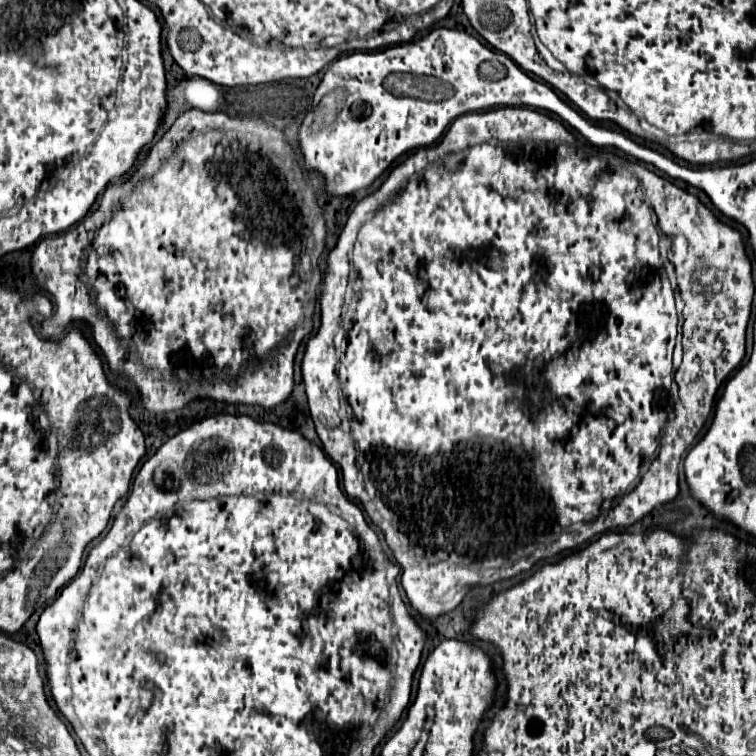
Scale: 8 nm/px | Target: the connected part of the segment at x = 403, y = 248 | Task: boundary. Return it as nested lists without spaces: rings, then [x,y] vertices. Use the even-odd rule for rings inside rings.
[[[502,106],[502,107],[499,107],[499,108],[497,108],[497,110],[495,110],[495,109],[493,109],[493,110],[492,110],[492,112],[491,112],[491,110],[488,110],[488,111],[485,111],[485,112],[482,112],[482,113],[481,113],[481,112],[473,112],[473,113],[467,113],[467,114],[464,114],[464,115],[462,115],[462,116],[460,116],[460,117],[458,117],[458,118],[457,118],[457,119],[456,119],[456,120],[455,120],[455,121],[454,121],[454,122],[453,122],[453,123],[452,123],[452,124],[451,124],[451,126],[450,126],[450,127],[449,127],[449,128],[448,128],[448,129],[447,129],[447,131],[446,131],[446,132],[445,132],[445,134],[444,134],[444,135],[443,135],[443,139],[442,139],[442,141],[441,141],[441,143],[440,143],[440,144],[439,144],[439,143],[437,143],[437,144],[435,144],[435,145],[432,145],[432,147],[431,147],[431,146],[430,146],[430,147],[425,147],[425,148],[423,148],[423,149],[425,149],[425,151],[426,151],[426,152],[424,152],[424,154],[422,154],[422,162],[418,162],[418,166],[414,166],[414,164],[400,164],[400,166],[398,166],[398,168],[396,168],[396,170],[392,170],[392,172],[390,172],[390,174],[410,174],[410,178],[408,178],[408,182],[406,182],[406,186],[404,186],[404,190],[402,190],[402,192],[400,192],[400,194],[398,194],[398,196],[396,196],[396,198],[394,198],[394,200],[392,200],[392,202],[390,202],[390,204],[386,204],[386,206],[384,206],[384,208],[380,208],[380,210],[378,210],[378,212],[376,212],[376,216],[374,216],[374,220],[368,220],[368,222],[366,222],[366,224],[364,224],[364,226],[362,226],[362,228],[360,228],[360,226],[352,226],[352,218],[350,218],[350,216],[348,216],[348,222],[346,222],[346,226],[344,226],[344,230],[342,230],[342,234],[340,234],[340,238],[338,238],[338,244],[336,244],[336,248],[334,248],[334,250],[332,250],[332,252],[330,252],[330,256],[328,256],[328,270],[326,270],[326,276],[324,276],[324,290],[322,290],[322,298],[320,298],[320,306],[322,306],[322,318],[320,318],[320,320],[322,320],[322,324],[320,324],[320,330],[318,330],[318,334],[316,334],[316,336],[312,336],[312,338],[310,338],[310,340],[308,340],[308,344],[306,344],[306,352],[304,352],[304,360],[302,360],[302,364],[301,364],[301,372],[302,372],[302,376],[304,376],[304,386],[306,386],[306,396],[308,396],[308,406],[310,406],[310,414],[312,414],[312,420],[314,420],[314,426],[316,426],[316,432],[318,432],[318,438],[320,438],[320,442],[322,442],[322,450],[324,450],[324,452],[326,452],[326,456],[328,456],[328,458],[330,458],[330,460],[332,460],[332,462],[334,462],[334,464],[338,464],[338,466],[340,466],[340,468],[342,468],[342,478],[344,478],[344,490],[346,490],[346,494],[348,494],[348,496],[350,496],[350,498],[354,498],[354,500],[358,500],[358,502],[362,502],[362,506],[364,506],[364,510],[366,510],[366,514],[368,514],[368,516],[370,516],[370,520],[372,520],[372,522],[374,522],[374,524],[376,524],[376,526],[378,526],[378,528],[380,528],[380,530],[382,530],[382,532],[384,532],[384,538],[386,538],[386,542],[388,542],[388,546],[390,546],[390,550],[392,550],[392,552],[394,552],[394,558],[396,558],[396,562],[398,562],[398,564],[400,564],[400,568],[402,568],[402,588],[404,588],[404,590],[406,590],[406,596],[408,596],[408,600],[410,600],[410,606],[412,606],[412,608],[414,608],[414,610],[416,610],[416,612],[418,612],[418,614],[420,614],[420,616],[424,616],[424,618],[438,618],[438,616],[440,616],[440,614],[446,614],[446,612],[450,612],[450,610],[454,610],[454,608],[456,608],[456,606],[458,606],[458,604],[460,604],[460,602],[462,602],[462,598],[464,598],[464,594],[466,594],[466,592],[468,592],[468,590],[470,590],[470,588],[472,588],[472,586],[476,586],[476,584],[484,584],[484,586],[486,586],[486,584],[494,584],[494,582],[498,582],[498,580],[504,580],[504,578],[512,578],[512,576],[516,576],[516,574],[520,574],[520,572],[526,572],[526,570],[530,570],[530,568],[532,568],[532,566],[534,566],[534,564],[536,564],[536,562],[538,562],[538,560],[542,560],[542,558],[548,558],[548,556],[554,556],[554,554],[560,554],[560,552],[564,552],[564,550],[572,550],[572,548],[576,548],[576,546],[580,546],[580,538],[588,538],[588,540],[590,540],[590,538],[594,538],[594,536],[582,536],[582,534],[586,534],[586,528],[572,528],[572,526],[574,526],[574,524],[578,524],[578,522],[594,522],[594,520],[596,520],[596,518],[598,518],[598,516],[602,516],[602,514],[606,514],[606,512],[610,512],[610,510],[614,510],[614,508],[616,508],[616,506],[618,506],[618,516],[614,516],[614,514],[616,514],[616,512],[612,512],[612,520],[602,520],[602,526],[598,526],[598,528],[596,528],[596,530],[594,530],[594,532],[596,532],[596,534],[602,534],[602,532],[606,532],[606,530],[610,530],[610,528],[618,528],[618,526],[630,526],[630,524],[634,524],[634,522],[636,522],[636,520],[640,520],[640,518],[642,518],[642,516],[646,516],[646,514],[648,514],[648,512],[650,512],[650,510],[652,510],[652,508],[654,508],[654,506],[658,506],[658,504],[664,504],[664,502],[670,502],[670,500],[674,500],[674,498],[676,498],[676,496],[678,496],[678,466],[680,466],[680,460],[682,460],[682,454],[684,454],[684,452],[686,452],[686,450],[688,450],[688,446],[690,446],[690,444],[692,444],[692,442],[694,442],[694,438],[696,438],[696,436],[698,436],[698,432],[700,432],[700,428],[702,428],[702,426],[704,426],[704,422],[706,422],[706,418],[708,418],[708,414],[710,414],[710,412],[712,412],[712,404],[714,404],[714,398],[716,398],[716,392],[718,392],[718,388],[720,388],[720,384],[722,384],[722,382],[724,382],[724,380],[726,380],[726,378],[728,378],[728,376],[730,376],[730,372],[732,372],[732,370],[734,370],[734,368],[738,368],[738,364],[740,364],[740,362],[742,362],[742,358],[744,358],[744,336],[746,336],[746,326],[748,326],[748,320],[750,320],[750,306],[752,306],[752,298],[754,298],[754,282],[752,282],[752,266],[750,266],[750,260],[748,260],[748,256],[746,256],[746,254],[744,254],[744,244],[742,244],[742,236],[740,236],[740,232],[738,232],[738,230],[734,230],[734,228],[730,228],[730,226],[728,226],[728,224],[724,224],[724,222],[720,222],[720,220],[718,220],[718,218],[716,218],[716,216],[714,216],[714,214],[712,214],[712,212],[710,212],[710,210],[708,210],[708,208],[706,208],[706,206],[704,206],[704,204],[702,204],[702,202],[700,202],[700,200],[698,200],[698,198],[696,198],[696,196],[692,196],[692,194],[690,194],[690,193],[688,193],[688,192],[684,192],[684,190],[680,190],[680,188],[676,188],[676,186],[672,186],[672,182],[668,182],[668,180],[666,180],[666,178],[662,178],[662,176],[658,176],[658,174],[656,174],[656,172],[650,172],[650,170],[646,170],[646,167],[645,167],[645,166],[644,166],[644,165],[643,165],[643,164],[642,164],[642,165],[641,165],[641,164],[640,164],[640,163],[638,163],[638,162],[633,162],[633,165],[635,165],[635,166],[636,166],[636,167],[637,167],[637,168],[636,168],[636,171],[637,171],[637,172],[636,172],[636,171],[635,171],[635,172],[630,172],[630,170],[628,170],[628,164],[626,164],[626,166],[624,166],[624,164],[622,164],[622,162],[620,162],[620,160],[614,160],[614,162],[612,162],[612,160],[604,160],[604,158],[598,158],[598,156],[590,156],[590,154],[588,154],[588,152],[584,152],[584,150],[582,150],[582,148],[578,148],[578,146],[574,146],[574,144],[573,144],[573,143],[574,143],[574,142],[575,142],[575,138],[574,138],[574,136],[573,136],[573,135],[572,135],[572,134],[571,134],[571,133],[570,133],[570,132],[569,132],[569,131],[568,131],[568,130],[566,130],[566,127],[564,127],[564,126],[562,126],[562,123],[561,123],[561,122],[556,122],[556,120],[552,120],[552,118],[548,118],[548,116],[546,116],[546,114],[542,114],[542,112],[538,112],[538,110],[532,110],[532,108],[529,108],[529,107],[523,107],[523,106],[521,106],[521,107],[515,107],[515,106],[514,106],[514,107],[512,107],[512,106]],[[661,233],[663,233],[663,234],[665,234],[665,235],[666,235],[666,236],[670,236],[670,238],[672,238],[672,248],[670,248],[670,252],[668,252],[668,254],[667,254],[667,259],[668,259],[668,261],[669,261],[669,262],[670,262],[670,263],[671,263],[671,264],[673,264],[673,266],[674,266],[674,268],[676,268],[676,276],[678,276],[678,292],[680,292],[680,296],[682,296],[682,300],[684,300],[684,304],[686,304],[686,308],[684,308],[684,336],[682,336],[682,346],[684,346],[684,360],[682,360],[682,364],[680,364],[680,368],[678,368],[678,372],[676,372],[676,384],[678,384],[678,388],[680,388],[680,400],[678,400],[678,402],[676,402],[676,406],[674,406],[674,418],[672,418],[672,420],[668,420],[668,414],[670,414],[670,406],[668,406],[668,398],[670,398],[670,386],[672,386],[672,350],[674,350],[674,340],[676,340],[676,332],[678,332],[678,330],[676,330],[676,326],[678,326],[678,314],[677,314],[677,310],[676,310],[676,304],[674,304],[674,288],[672,288],[672,284],[670,284],[670,280],[668,280],[668,276],[666,276],[666,270],[664,270],[664,262],[662,262],[662,256],[660,256],[660,246],[658,246],[658,243],[659,243],[659,242],[660,242],[660,235],[661,235]],[[352,246],[354,246],[354,260],[352,260],[352,262],[354,262],[354,270],[356,270],[356,272],[358,272],[358,278],[356,278],[356,286],[358,286],[358,288],[356,288],[356,290],[358,290],[358,296],[356,296],[356,298],[354,298],[354,300],[352,300],[352,304],[350,304],[350,310],[348,310],[348,314],[346,314],[346,318],[344,318],[344,330],[346,330],[346,350],[344,350],[344,358],[340,358],[340,386],[344,386],[344,396],[346,396],[346,400],[348,400],[348,406],[350,406],[350,426],[352,426],[352,436],[350,436],[350,434],[344,434],[344,430],[342,430],[342,426],[340,426],[340,416],[338,416],[338,410],[340,410],[340,387],[339,387],[339,379],[338,379],[338,375],[337,375],[337,369],[336,369],[336,366],[337,366],[337,364],[338,364],[338,362],[339,362],[339,359],[338,359],[338,354],[337,354],[337,353],[336,353],[336,348],[335,348],[335,347],[334,347],[334,337],[335,337],[335,336],[336,336],[336,334],[337,334],[337,332],[338,332],[338,330],[340,330],[340,314],[342,314],[342,308],[343,308],[343,306],[344,306],[344,292],[346,292],[346,284],[348,284],[348,272],[350,272],[350,258],[348,258],[348,254],[350,254],[350,252],[352,252]],[[356,444],[358,444],[358,450],[360,450],[360,452],[362,452],[362,456],[364,456],[364,458],[366,458],[366,462],[368,462],[368,466],[370,466],[370,470],[368,470],[368,474],[366,474],[366,480],[364,480],[364,474],[362,474],[362,472],[360,472],[360,470],[358,470],[358,469],[356,469]],[[658,446],[660,446],[660,452],[658,452],[658,456],[656,456],[656,460],[654,460],[654,462],[652,462],[652,464],[650,464],[650,470],[648,470],[648,472],[646,472],[646,474],[644,474],[644,476],[642,476],[642,480],[640,480],[640,482],[638,482],[638,486],[636,486],[636,488],[634,488],[634,490],[632,490],[632,492],[628,492],[628,490],[630,490],[630,486],[632,486],[632,484],[634,484],[634,480],[636,480],[636,478],[638,478],[638,472],[640,472],[640,464],[642,464],[642,460],[644,460],[644,458],[648,458],[648,456],[654,456],[654,452],[656,452],[656,448],[658,448]]]

